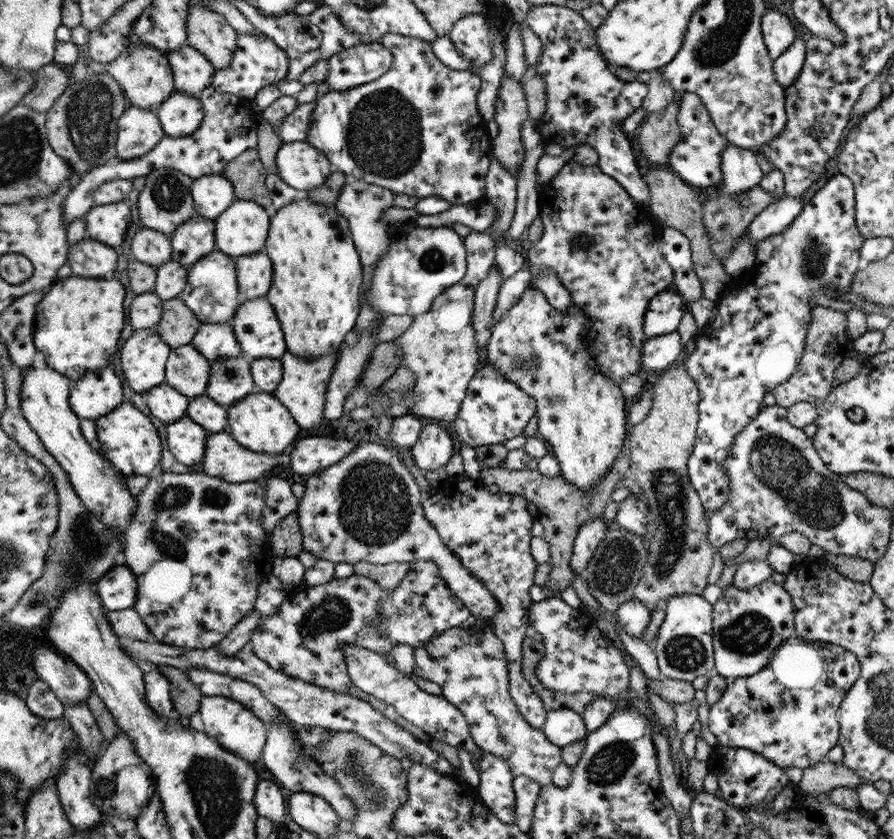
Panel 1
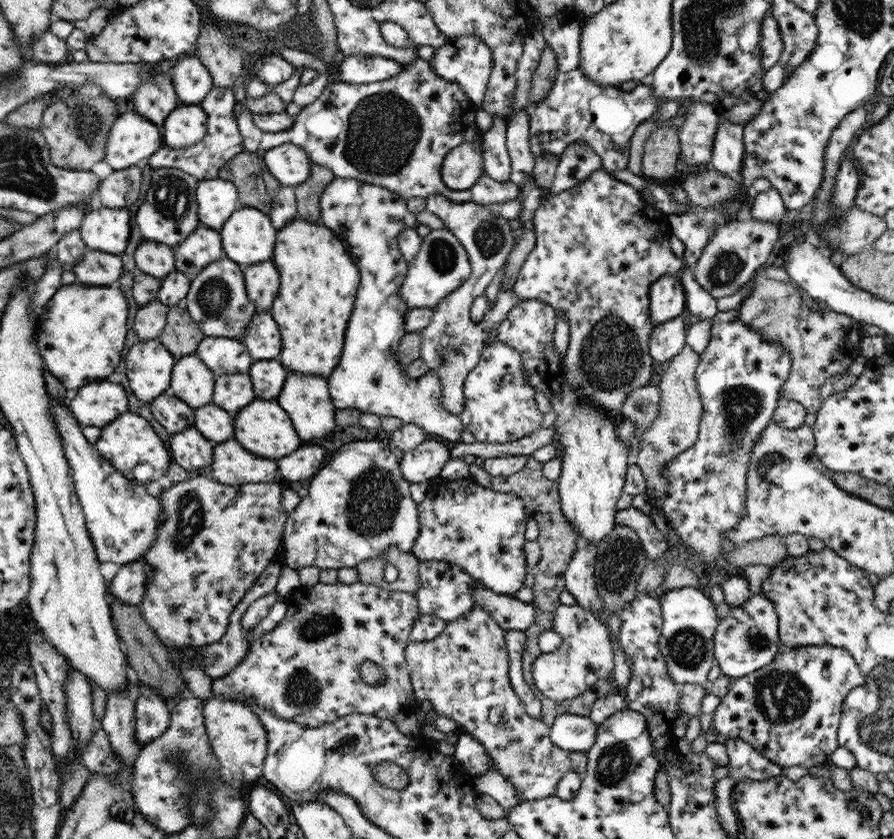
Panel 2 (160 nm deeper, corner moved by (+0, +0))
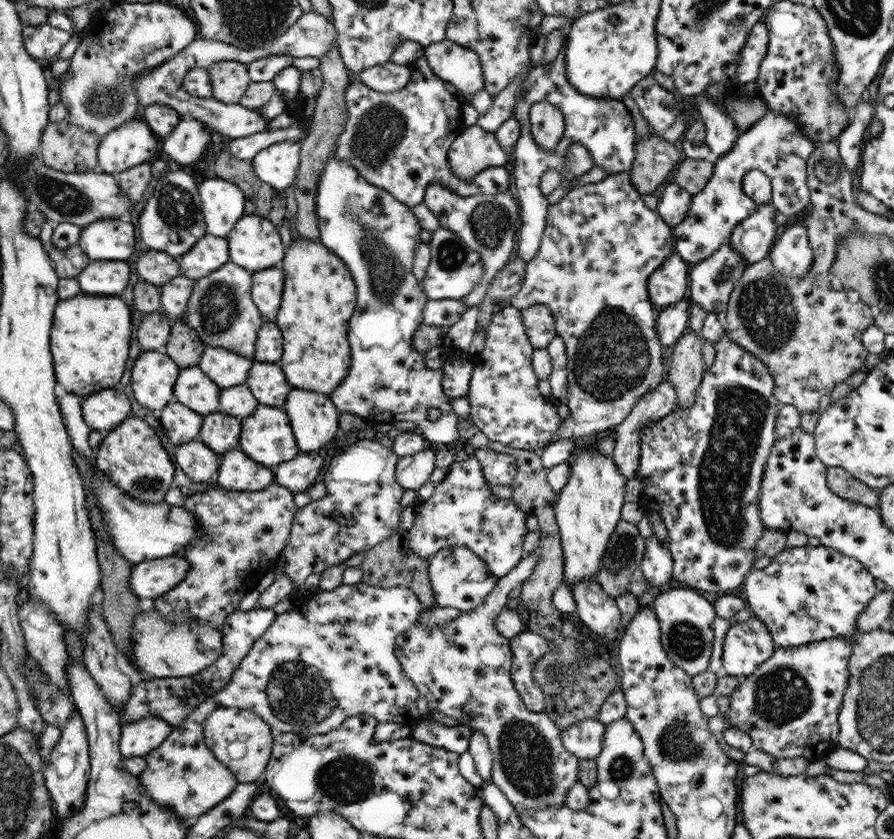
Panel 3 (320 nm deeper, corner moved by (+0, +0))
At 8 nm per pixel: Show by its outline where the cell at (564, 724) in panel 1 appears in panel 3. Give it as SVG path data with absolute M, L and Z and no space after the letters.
M597 718L586 719L561 731L563 745L576 758L582 760L596 759L602 752L606 725Z

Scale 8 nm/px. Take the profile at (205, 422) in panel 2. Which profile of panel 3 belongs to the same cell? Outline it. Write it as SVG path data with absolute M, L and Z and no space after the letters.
M220 411L203 418L199 439L221 455L239 448L243 420Z

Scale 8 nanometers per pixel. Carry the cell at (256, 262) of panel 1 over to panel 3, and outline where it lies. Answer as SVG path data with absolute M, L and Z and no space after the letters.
M265 268L251 272L253 286L251 296L265 319L275 321L283 300L286 276L282 268Z

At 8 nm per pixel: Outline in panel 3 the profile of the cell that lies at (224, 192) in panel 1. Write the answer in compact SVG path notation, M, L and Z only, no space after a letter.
M221 178L202 180L199 195L207 223L207 234L227 237L246 214L246 196L239 185Z

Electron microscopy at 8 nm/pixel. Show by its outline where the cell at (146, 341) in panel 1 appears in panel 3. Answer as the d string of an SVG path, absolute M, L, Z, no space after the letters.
M163 350L142 351L131 369L134 399L154 412L168 407L174 399L180 368Z

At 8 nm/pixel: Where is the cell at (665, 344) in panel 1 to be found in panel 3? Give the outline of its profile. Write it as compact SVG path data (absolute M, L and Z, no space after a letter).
M684 298L674 304L664 307L657 318L657 333L665 349L670 349L688 330L691 301Z

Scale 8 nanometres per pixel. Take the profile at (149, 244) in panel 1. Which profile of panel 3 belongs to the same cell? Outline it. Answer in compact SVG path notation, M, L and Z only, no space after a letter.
M147 250L137 260L137 275L148 284L159 288L182 274L178 258L170 256L167 252Z

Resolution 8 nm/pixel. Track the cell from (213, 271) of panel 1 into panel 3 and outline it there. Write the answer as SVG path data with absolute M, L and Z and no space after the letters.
M228 261L218 271L195 281L187 303L186 322L195 329L206 346L230 350L242 357L253 359L255 344L261 330L262 318L251 296L251 272L239 264Z

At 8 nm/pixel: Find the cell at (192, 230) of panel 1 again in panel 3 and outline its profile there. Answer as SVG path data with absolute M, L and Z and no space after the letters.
M205 234L186 254L178 258L182 274L197 281L218 271L231 260L227 237Z

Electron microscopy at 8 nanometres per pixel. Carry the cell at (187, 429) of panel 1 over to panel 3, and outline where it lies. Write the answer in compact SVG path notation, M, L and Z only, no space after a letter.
M197 438L190 442L185 442L180 446L174 446L171 450L175 464L182 468L188 478L192 478L192 481L196 483L213 482L212 476L214 476L216 470L218 470L218 456L216 456L216 452L208 448L208 445L204 444L202 440Z

